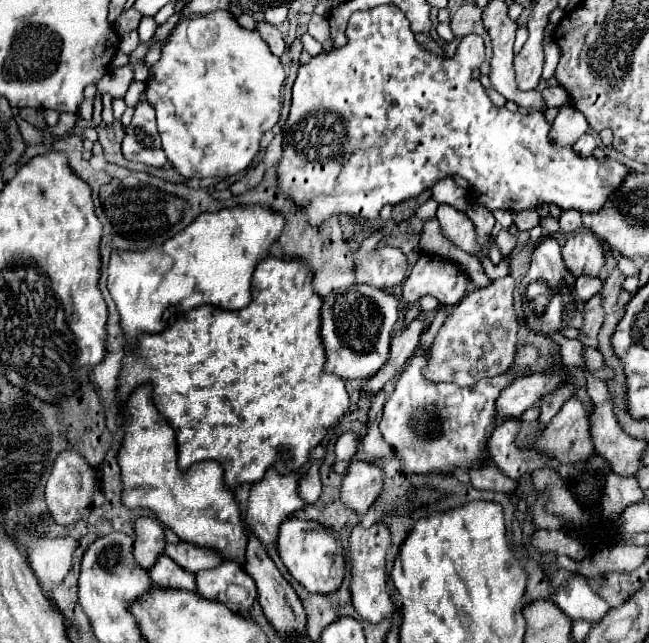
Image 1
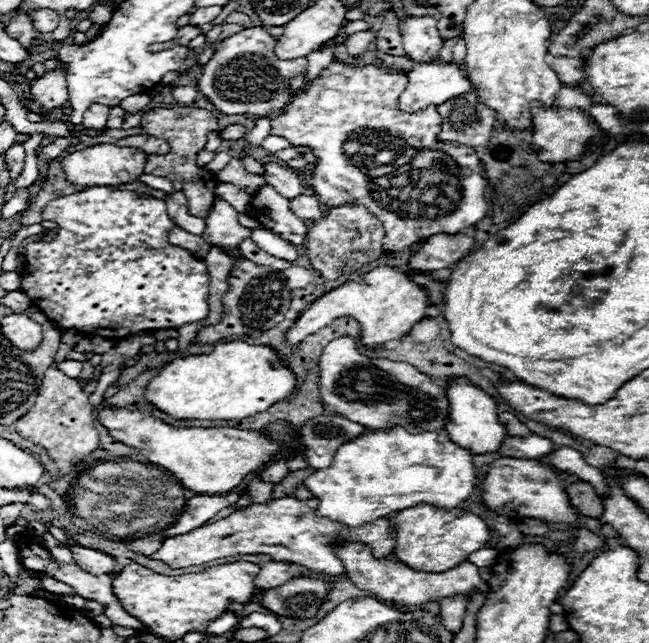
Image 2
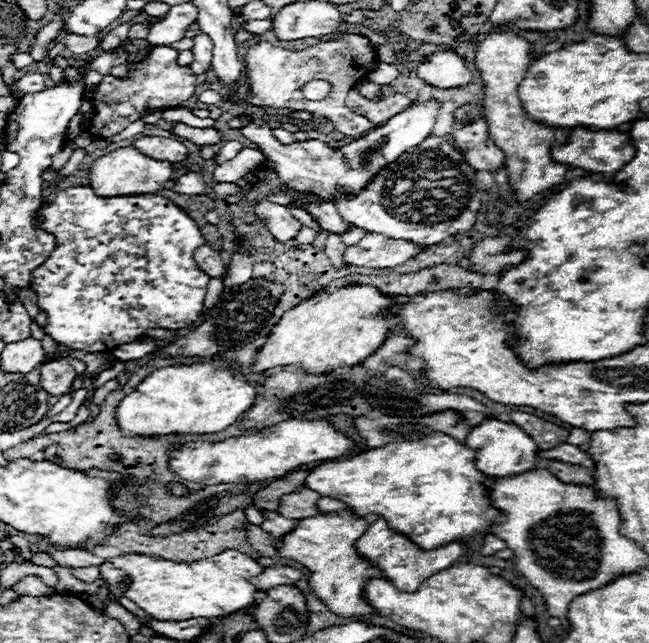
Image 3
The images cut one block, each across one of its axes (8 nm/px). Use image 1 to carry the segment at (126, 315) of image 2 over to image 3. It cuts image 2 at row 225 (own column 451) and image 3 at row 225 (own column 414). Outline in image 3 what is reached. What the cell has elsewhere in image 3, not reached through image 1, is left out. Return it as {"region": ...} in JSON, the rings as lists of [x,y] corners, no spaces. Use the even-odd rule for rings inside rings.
{"region":[[[74,186],[74,188],[58,192],[48,206],[44,206],[44,208],[38,210],[38,214],[44,218],[44,222],[40,224],[40,228],[44,228],[44,230],[48,230],[48,232],[54,234],[56,248],[32,272],[32,284],[30,284],[30,288],[38,296],[38,308],[48,314],[48,326],[44,328],[44,332],[50,334],[56,342],[60,342],[64,346],[70,346],[74,350],[84,350],[84,352],[110,352],[112,348],[116,348],[120,344],[130,344],[130,342],[136,342],[136,340],[144,338],[146,330],[152,330],[152,328],[172,328],[172,330],[178,330],[178,328],[186,328],[186,326],[190,326],[190,324],[194,324],[198,320],[202,304],[204,304],[204,296],[206,296],[206,288],[208,288],[210,276],[206,272],[202,272],[198,268],[198,264],[194,262],[194,250],[204,244],[204,238],[202,238],[196,222],[192,218],[188,218],[170,200],[166,200],[162,196],[156,196],[156,194],[136,194],[136,196],[110,196],[110,198],[102,198],[102,196],[96,196],[90,186]]]}

